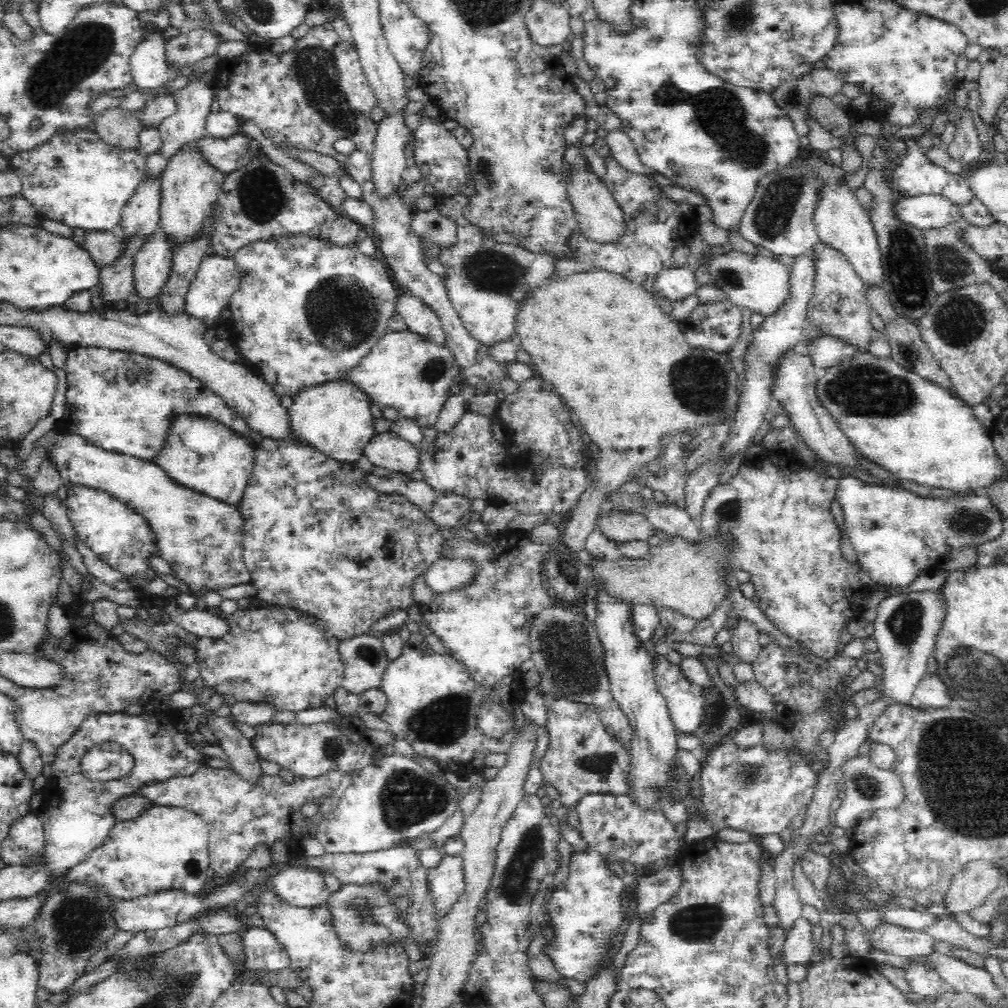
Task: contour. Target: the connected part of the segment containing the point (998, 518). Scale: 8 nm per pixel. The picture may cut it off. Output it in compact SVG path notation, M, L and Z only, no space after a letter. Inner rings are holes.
M855 476L838 479L836 500L842 509L845 533L852 543L857 560L874 583L908 587L917 576L939 567L942 556L954 548L978 546L1000 536L1003 517L983 493L970 498L924 498L900 487L870 485Z

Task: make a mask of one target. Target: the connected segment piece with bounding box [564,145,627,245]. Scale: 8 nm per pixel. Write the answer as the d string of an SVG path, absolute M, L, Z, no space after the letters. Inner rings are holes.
M568 145L564 159L572 167L572 178L567 186L567 195L578 221L578 231L582 237L595 244L616 245L626 235L626 219L617 200L612 196L604 181L585 164L586 158L574 145Z

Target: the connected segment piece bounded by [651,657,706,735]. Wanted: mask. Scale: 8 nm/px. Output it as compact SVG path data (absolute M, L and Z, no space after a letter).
M666 658L651 660L653 666L653 677L658 692L666 699L672 723L677 733L690 734L696 733L702 724L705 724L705 704L701 688L692 684L682 672L680 664L670 664Z

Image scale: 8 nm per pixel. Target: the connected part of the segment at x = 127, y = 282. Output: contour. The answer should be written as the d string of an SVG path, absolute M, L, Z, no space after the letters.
M144 237L124 239L126 253L112 267L100 271L99 286L102 288L102 304L111 308L116 302L123 302L135 292L134 254L144 244Z

